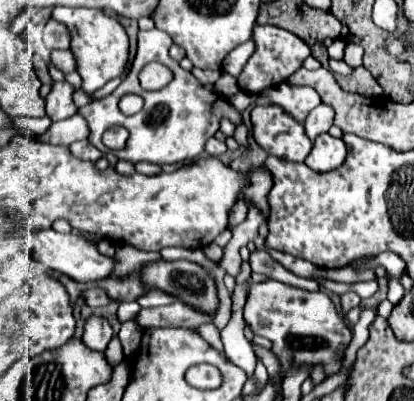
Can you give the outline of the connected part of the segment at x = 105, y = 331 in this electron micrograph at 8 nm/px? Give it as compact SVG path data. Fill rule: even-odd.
M92 316L92 318L86 322L82 342L84 342L90 350L104 352L104 350L108 348L110 340L112 340L112 328L108 326L108 322L106 322L102 316Z

